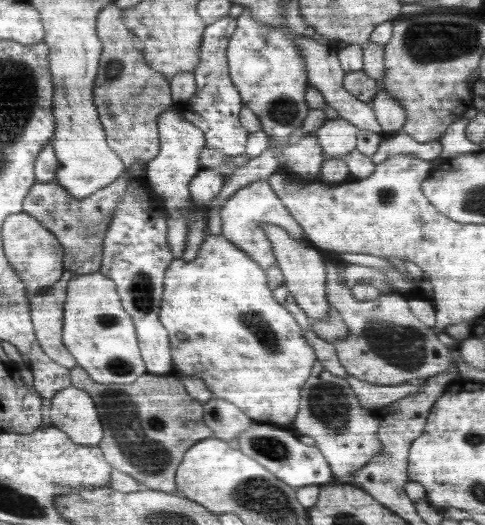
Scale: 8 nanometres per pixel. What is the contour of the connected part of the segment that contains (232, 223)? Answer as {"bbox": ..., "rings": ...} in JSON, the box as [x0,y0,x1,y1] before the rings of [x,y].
{"bbox":[220,179,308,290],"rings":[[[265,179],[253,181],[250,185],[238,189],[234,195],[226,200],[226,203],[220,208],[220,217],[222,222],[221,232],[234,245],[237,245],[252,261],[257,261],[260,269],[264,271],[268,278],[268,285],[271,290],[285,284],[284,274],[278,265],[276,254],[273,252],[273,242],[267,236],[265,229],[261,226],[263,223],[270,223],[285,229],[293,239],[308,240],[308,237],[302,225],[293,217],[293,214],[286,209],[285,204],[274,193],[272,186]]]}

